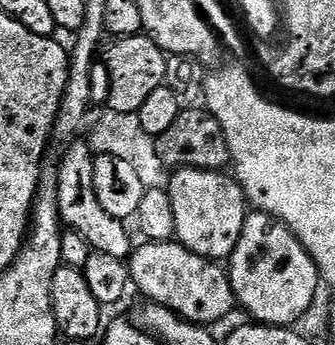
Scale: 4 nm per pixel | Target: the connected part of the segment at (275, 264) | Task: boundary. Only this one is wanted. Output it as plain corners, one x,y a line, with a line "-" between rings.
253,212
246,217
239,244
235,244
233,253
227,259
227,273
233,286
234,299
239,303
240,309
242,306
253,317
250,319
257,324
292,327
297,324
293,322
299,321
312,308
313,301
317,298
319,275
316,264
303,248
303,244
299,244
296,236
269,214

